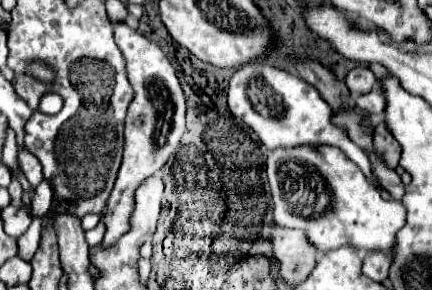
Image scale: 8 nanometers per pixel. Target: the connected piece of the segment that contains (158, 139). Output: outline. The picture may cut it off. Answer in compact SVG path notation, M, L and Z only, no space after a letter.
M125 22L113 24L115 42L121 50L121 54L127 60L127 76L135 90L135 98L129 106L127 118L125 118L125 152L123 152L123 164L117 174L115 188L107 200L107 206L103 210L103 222L105 222L105 236L99 242L101 248L111 248L117 244L117 240L129 232L133 204L135 204L135 190L139 184L149 178L149 174L155 174L165 166L169 156L179 148L179 140L185 132L185 96L181 90L181 84L177 80L175 68L165 58L163 50L147 40L137 30L129 28Z

